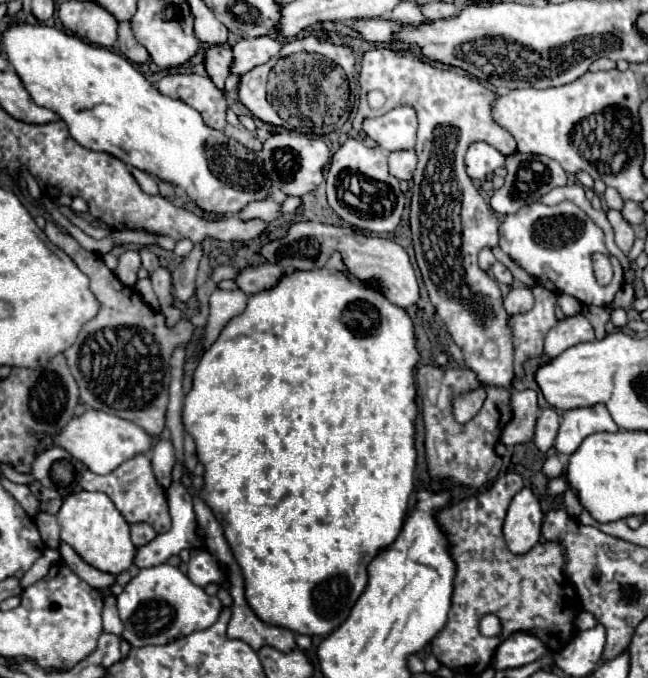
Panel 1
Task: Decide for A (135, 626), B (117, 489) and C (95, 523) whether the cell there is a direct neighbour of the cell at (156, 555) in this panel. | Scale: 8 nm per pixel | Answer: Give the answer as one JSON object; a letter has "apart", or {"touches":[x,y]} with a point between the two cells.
{"A":{"touches":[152,566]},"B":{"touches":[168,514]},"C":{"touches":[134,556]}}

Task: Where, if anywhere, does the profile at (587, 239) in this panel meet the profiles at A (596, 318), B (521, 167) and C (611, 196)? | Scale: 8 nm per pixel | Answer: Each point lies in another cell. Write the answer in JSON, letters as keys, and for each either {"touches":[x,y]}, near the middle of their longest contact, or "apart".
{"A":{"touches":[596,305]},"B":{"touches":[513,213]},"C":"apart"}

